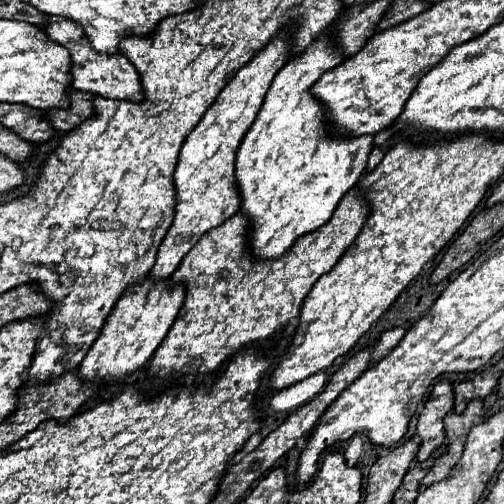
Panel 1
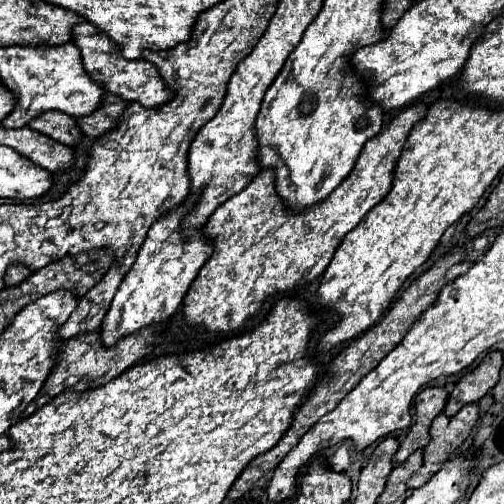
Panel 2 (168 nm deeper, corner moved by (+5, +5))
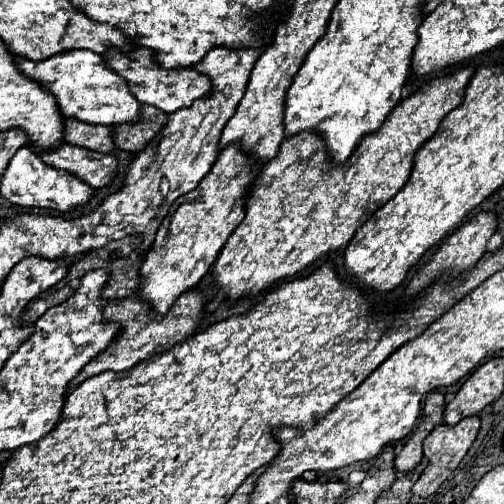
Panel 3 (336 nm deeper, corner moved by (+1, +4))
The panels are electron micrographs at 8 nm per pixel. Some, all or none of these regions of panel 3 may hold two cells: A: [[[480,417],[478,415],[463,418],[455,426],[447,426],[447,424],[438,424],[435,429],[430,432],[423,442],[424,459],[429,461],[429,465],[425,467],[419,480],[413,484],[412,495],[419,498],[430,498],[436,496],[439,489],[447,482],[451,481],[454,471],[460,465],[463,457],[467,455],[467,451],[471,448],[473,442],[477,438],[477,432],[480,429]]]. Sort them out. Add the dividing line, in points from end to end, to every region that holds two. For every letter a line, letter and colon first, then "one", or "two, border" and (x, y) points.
A: one

